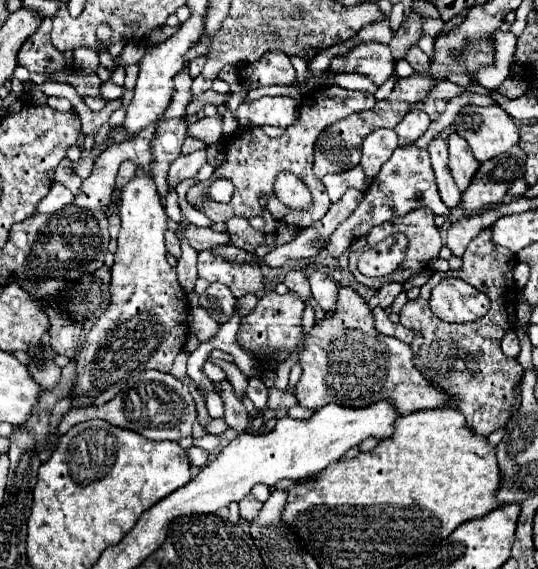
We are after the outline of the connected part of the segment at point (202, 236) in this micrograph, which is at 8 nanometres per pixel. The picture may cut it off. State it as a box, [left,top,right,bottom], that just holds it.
[174,226,232,252]

